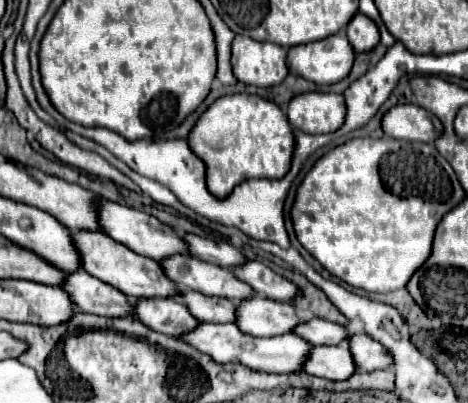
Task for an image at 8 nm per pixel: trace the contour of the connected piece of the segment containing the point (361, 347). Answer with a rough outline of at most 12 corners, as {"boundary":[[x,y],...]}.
{"boundary":[[366,334],[348,336],[356,370],[390,366],[390,354]]}

